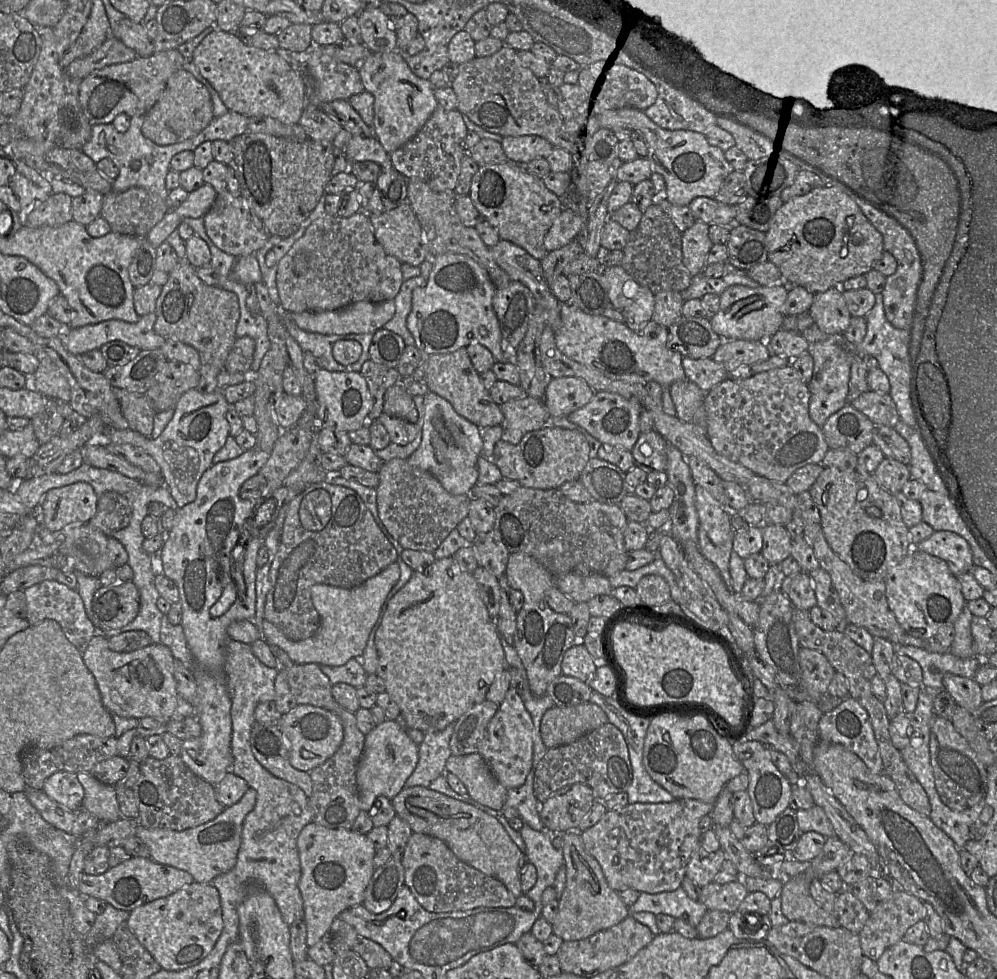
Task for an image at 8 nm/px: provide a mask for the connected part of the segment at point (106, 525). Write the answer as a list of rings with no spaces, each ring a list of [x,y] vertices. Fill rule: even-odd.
[[[113,491],[105,492],[99,497],[96,514],[88,524],[112,537],[113,532],[129,525],[131,515],[131,505],[124,495]]]

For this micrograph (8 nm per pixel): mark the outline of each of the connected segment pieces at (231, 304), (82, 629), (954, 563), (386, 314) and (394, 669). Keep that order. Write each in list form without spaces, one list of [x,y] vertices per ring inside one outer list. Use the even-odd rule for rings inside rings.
[[[186,260],[179,263],[169,274],[169,278],[162,286],[161,294],[156,301],[156,321],[154,331],[166,340],[177,340],[195,348],[200,357],[200,380],[196,389],[202,394],[211,394],[218,390],[217,376],[224,370],[227,356],[237,338],[236,327],[240,317],[238,298],[232,291],[220,286],[205,284],[196,274],[196,269]]]
[[[46,580],[24,590],[27,616],[30,625],[35,625],[43,620],[51,619],[58,622],[67,639],[80,651],[84,652],[90,640],[96,634],[96,627],[85,611],[84,603],[75,589],[58,582]]]
[[[934,531],[930,537],[913,547],[945,561],[955,577],[969,572],[973,565],[968,542],[952,531]]]
[[[394,299],[382,302],[362,300],[346,307],[319,312],[292,313],[298,327],[320,334],[372,333],[392,319],[395,314]]]
[[[453,557],[435,560],[423,571],[414,571],[408,582],[388,601],[381,624],[376,631],[374,643],[378,656],[377,675],[385,684],[385,691],[400,709],[401,720],[405,728],[414,728],[426,732],[443,730],[449,724],[454,724],[475,704],[486,700],[486,694],[497,675],[507,666],[501,636],[490,616],[481,596],[473,574],[463,571]]]

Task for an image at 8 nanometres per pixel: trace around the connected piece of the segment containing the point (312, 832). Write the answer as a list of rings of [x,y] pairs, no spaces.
[[[314,822],[307,824],[299,833],[297,849],[306,943],[311,947],[328,938],[333,922],[343,911],[363,903],[365,890],[375,871],[373,860],[376,849],[367,835],[352,829],[330,829]]]

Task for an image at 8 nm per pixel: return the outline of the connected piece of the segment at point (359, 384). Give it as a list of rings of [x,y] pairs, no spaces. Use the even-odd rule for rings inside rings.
[[[320,369],[312,375],[318,399],[318,426],[351,432],[367,424],[372,398],[367,382],[360,372],[334,372]]]

